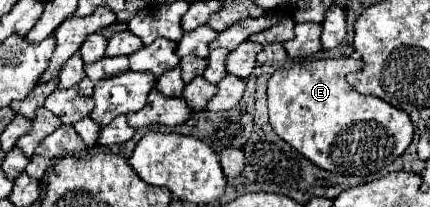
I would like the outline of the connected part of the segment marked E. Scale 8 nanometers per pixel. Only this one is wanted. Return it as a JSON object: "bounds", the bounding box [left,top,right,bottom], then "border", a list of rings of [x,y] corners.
{"bounds":[268,55,414,175],"border":[[[350,55],[346,59],[322,59],[322,61],[302,61],[290,69],[278,69],[268,81],[268,115],[270,125],[278,137],[290,143],[298,153],[310,159],[314,165],[338,173],[338,175],[370,175],[392,161],[396,161],[414,137],[414,125],[408,113],[376,99],[372,95],[360,95],[346,83],[350,71],[360,71],[362,59]]]}

